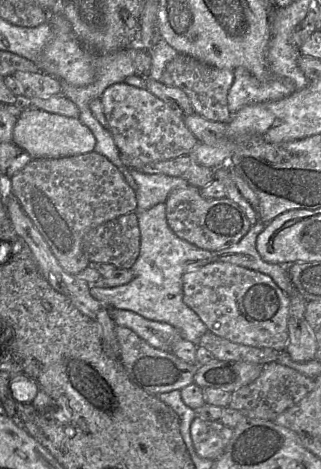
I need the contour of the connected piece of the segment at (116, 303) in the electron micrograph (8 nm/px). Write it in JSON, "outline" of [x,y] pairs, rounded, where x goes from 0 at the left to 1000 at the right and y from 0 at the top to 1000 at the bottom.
{"outline":[[[393,356],[374,365],[405,399],[427,403],[427,437],[442,450],[417,452],[433,473],[436,535],[405,571],[417,591],[402,603],[364,612],[324,612],[312,601],[305,608],[280,608],[280,629],[333,657],[402,661],[455,680],[530,691],[561,708],[570,725],[614,733],[648,701],[570,642],[567,593],[583,580],[667,559],[717,561],[838,586],[900,635],[922,627],[894,569],[826,559],[801,535],[798,512],[829,478],[804,471],[741,518],[710,529],[679,535],[623,531],[558,507],[520,475],[514,429],[539,405],[589,397],[579,384],[505,369],[449,371],[402,360],[427,394]]]}

